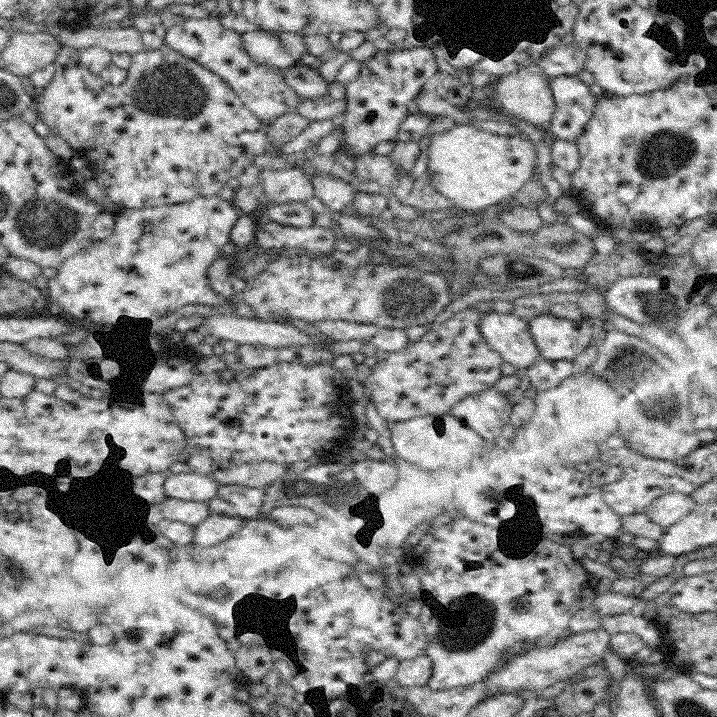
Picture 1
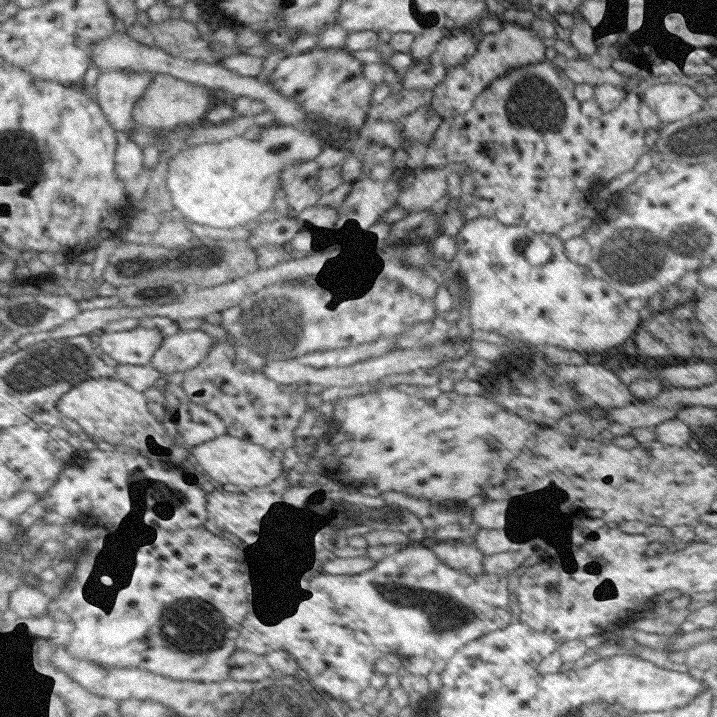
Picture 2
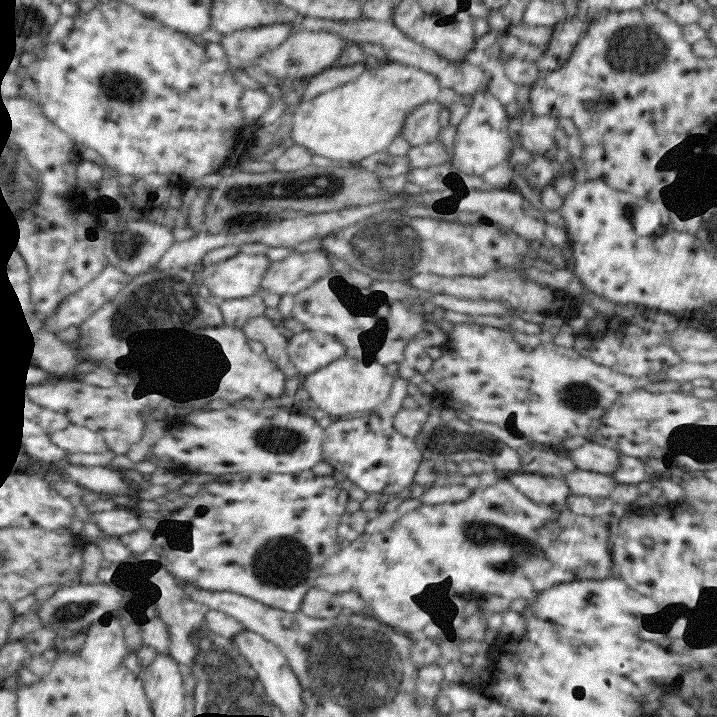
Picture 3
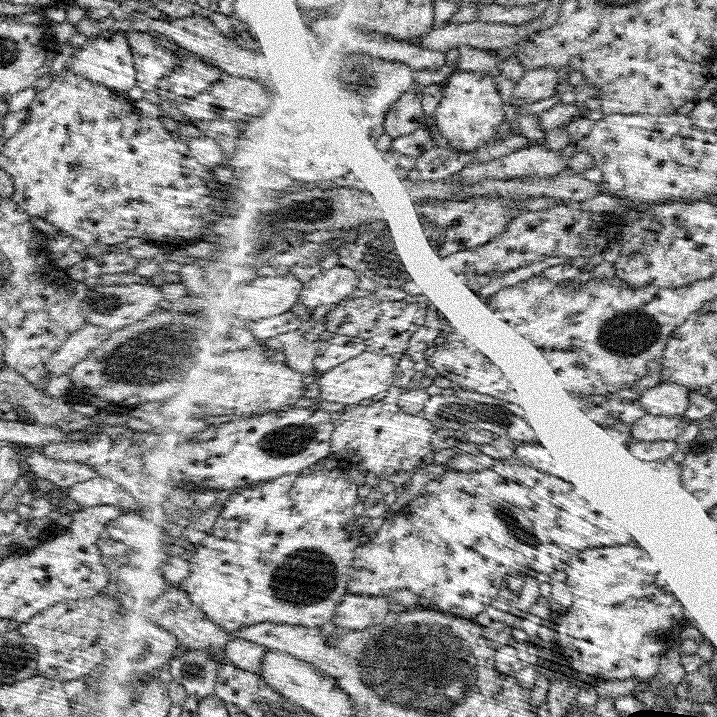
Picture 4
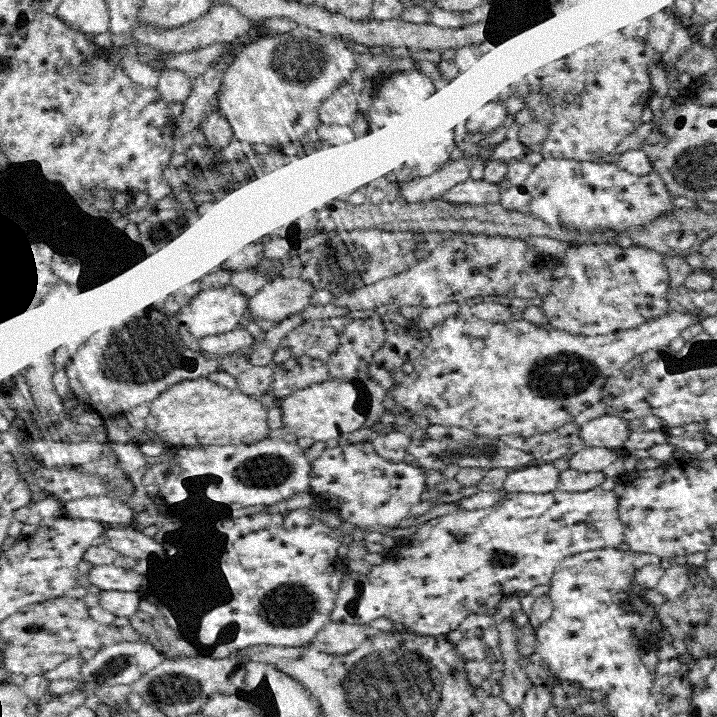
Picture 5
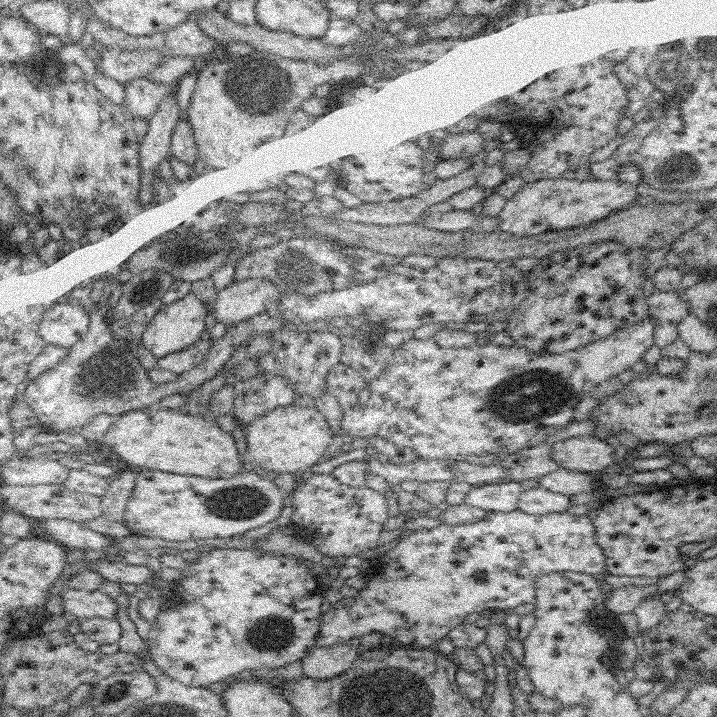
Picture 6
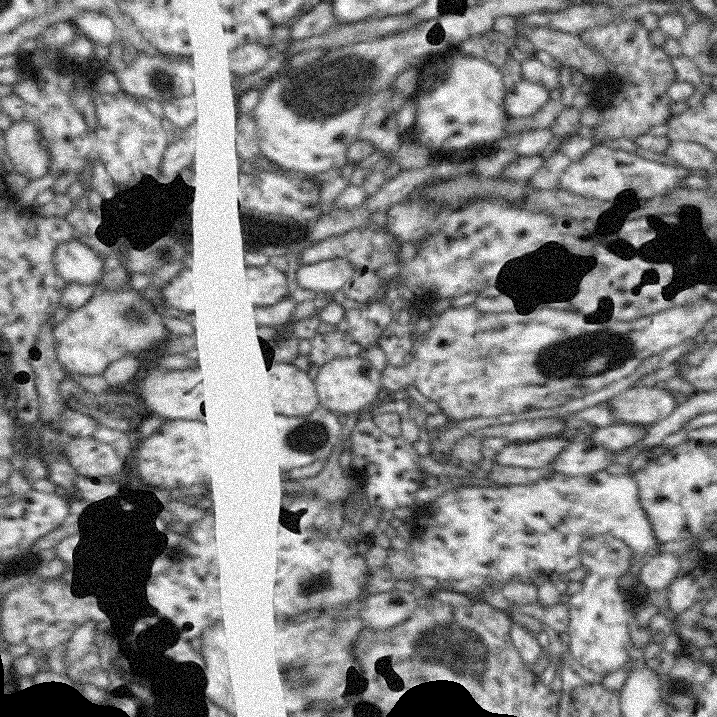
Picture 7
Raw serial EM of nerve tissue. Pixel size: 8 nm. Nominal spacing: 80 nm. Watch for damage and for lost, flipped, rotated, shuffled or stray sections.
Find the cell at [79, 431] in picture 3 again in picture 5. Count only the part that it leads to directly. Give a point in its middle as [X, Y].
[104, 508]

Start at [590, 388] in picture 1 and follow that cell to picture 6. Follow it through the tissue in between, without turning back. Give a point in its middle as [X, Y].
[157, 439]

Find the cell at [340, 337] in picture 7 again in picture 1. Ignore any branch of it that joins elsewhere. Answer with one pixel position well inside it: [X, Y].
[486, 413]

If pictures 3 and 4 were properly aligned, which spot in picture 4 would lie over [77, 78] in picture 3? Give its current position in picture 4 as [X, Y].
[40, 164]

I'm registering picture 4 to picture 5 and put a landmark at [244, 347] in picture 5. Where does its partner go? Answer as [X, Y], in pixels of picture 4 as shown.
[299, 326]

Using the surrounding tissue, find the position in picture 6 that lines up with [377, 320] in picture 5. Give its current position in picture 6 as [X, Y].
[333, 335]

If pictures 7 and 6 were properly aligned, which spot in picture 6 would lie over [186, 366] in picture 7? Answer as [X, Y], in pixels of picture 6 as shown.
[161, 416]

